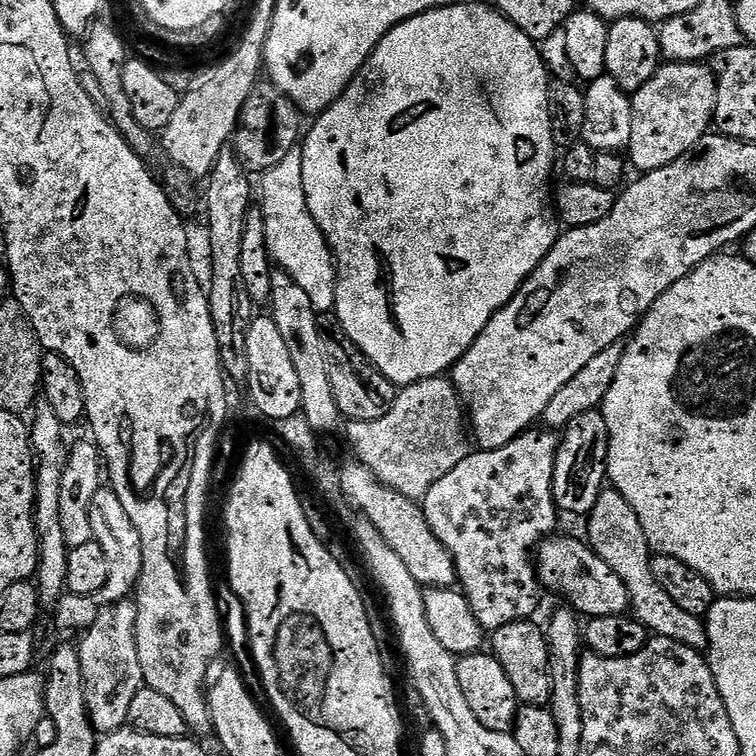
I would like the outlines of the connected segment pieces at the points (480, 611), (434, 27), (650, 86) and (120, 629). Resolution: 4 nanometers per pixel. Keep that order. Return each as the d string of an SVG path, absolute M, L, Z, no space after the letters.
M533 426L528 431L521 432L520 435L515 436L509 444L501 448L469 451L468 456L462 458L462 462L458 462L458 466L454 466L454 470L450 470L450 474L446 474L446 478L441 478L438 482L434 482L434 486L430 486L430 490L424 495L422 507L426 522L430 526L430 530L434 530L434 538L438 538L438 542L442 542L442 546L446 548L450 558L453 559L459 587L468 600L470 610L474 610L474 618L478 618L478 622L485 633L497 632L502 626L510 626L510 622L532 620L535 617L535 612L540 608L542 585L540 576L536 573L534 553L537 551L541 540L548 539L549 536L557 531L556 516L558 517L558 509L554 502L554 462L556 461L556 448L558 445L560 445L560 436L555 431L545 430L540 426Z
M453 2L450 6L423 12L398 26L394 26L394 30L390 30L384 35L382 42L378 42L378 46L372 51L370 58L360 67L358 74L348 83L341 96L332 103L331 108L319 113L315 117L316 125L309 132L307 129L300 148L302 154L302 186L306 190L306 206L310 206L310 214L314 218L314 222L318 222L322 234L328 240L336 261L336 307L334 316L340 319L341 330L360 347L361 354L390 383L396 384L395 386L413 384L431 376L442 376L451 370L464 357L466 350L470 350L470 346L474 346L478 334L482 334L482 330L486 330L490 318L494 318L494 314L498 314L498 310L502 310L502 306L506 306L510 302L510 298L514 298L514 294L520 292L521 286L528 280L528 275L541 264L546 258L546 254L550 254L550 250L560 239L562 228L554 215L553 205L550 203L550 188L548 192L548 183L552 180L552 155L557 155L558 152L552 137L552 119L550 118L550 102L548 101L549 87L548 68L544 65L544 60L540 56L537 41L530 39L526 34L522 34L522 30L518 30L518 26L514 26L514 22L510 22L502 13L497 12L495 7L488 5L487 8L484 4Z
M661 63L660 69L632 96L634 130L630 130L627 159L637 173L653 172L682 158L714 124L718 102L716 73L707 63Z
M135 599L120 600L100 611L94 626L79 641L82 678L86 690L86 706L97 733L117 732L128 724L134 694L145 687L142 666L138 662L136 623L138 610Z

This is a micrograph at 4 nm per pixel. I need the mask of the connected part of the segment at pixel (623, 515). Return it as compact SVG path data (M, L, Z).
M611 486L605 487L603 494L594 502L594 510L586 517L588 523L587 543L593 552L626 582L626 590L631 611L637 620L648 627L652 636L670 638L674 642L682 642L691 648L701 650L708 647L708 629L701 617L690 614L690 610L682 610L666 590L654 578L652 569L653 551L648 547L648 539L642 530L642 522L638 522L638 514L634 514L634 506L626 502L626 498Z

